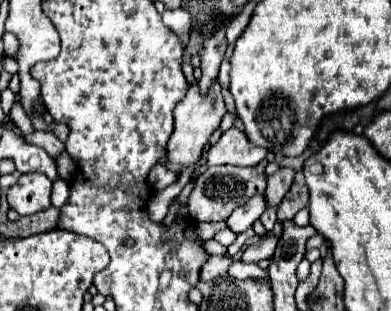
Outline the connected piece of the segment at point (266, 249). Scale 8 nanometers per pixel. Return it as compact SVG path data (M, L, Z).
M262 237L256 243L252 243L250 247L246 247L246 251L242 253L240 261L242 263L258 263L262 259L270 259L274 255L278 239L276 237Z

